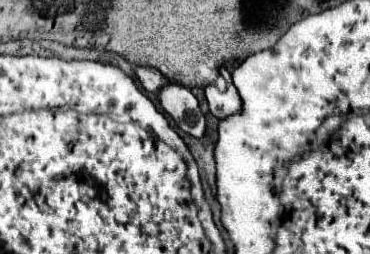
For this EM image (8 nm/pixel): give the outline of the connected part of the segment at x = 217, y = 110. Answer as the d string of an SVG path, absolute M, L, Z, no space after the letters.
M220 69L220 75L226 79L226 89L220 91L216 85L208 85L204 91L206 91L208 105L210 105L210 113L218 119L224 119L224 117L230 117L232 113L240 113L242 101L232 83L230 73L226 69Z

